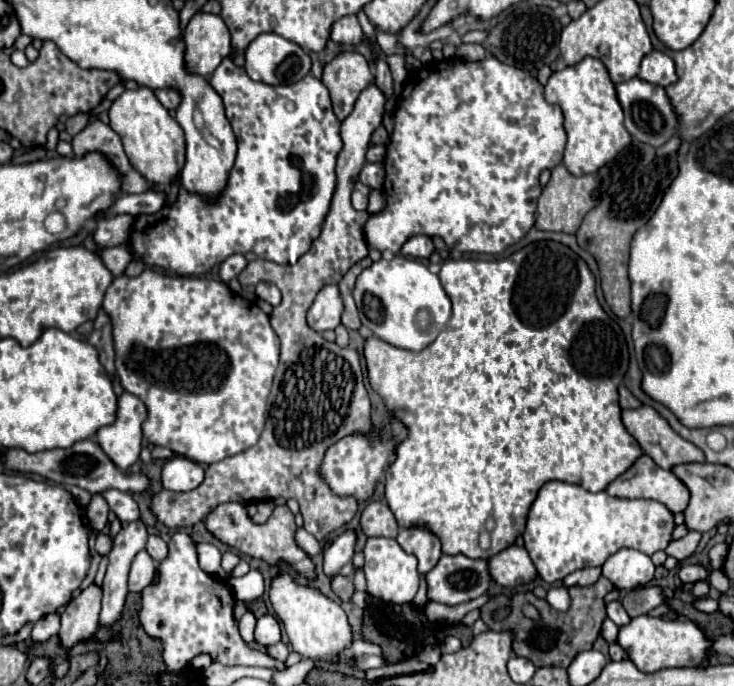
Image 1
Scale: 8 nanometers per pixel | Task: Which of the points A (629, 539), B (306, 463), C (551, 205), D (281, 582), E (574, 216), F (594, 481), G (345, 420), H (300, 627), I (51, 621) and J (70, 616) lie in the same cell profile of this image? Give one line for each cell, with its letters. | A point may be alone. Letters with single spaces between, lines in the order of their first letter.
A
B G
C E
D H
F
I
J

